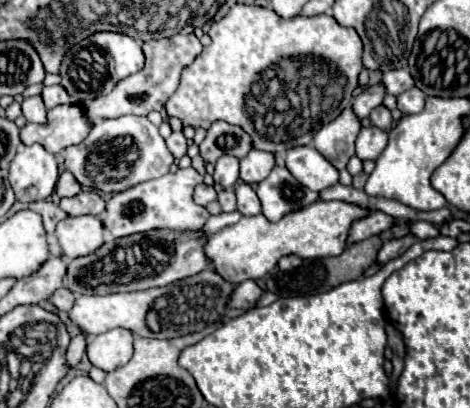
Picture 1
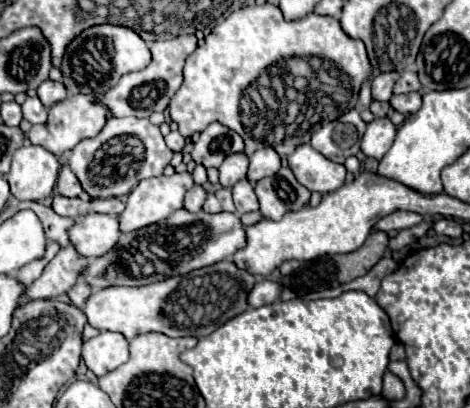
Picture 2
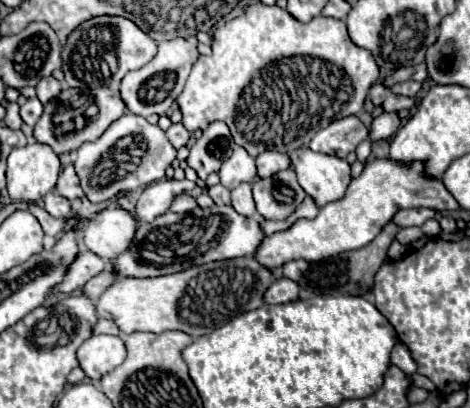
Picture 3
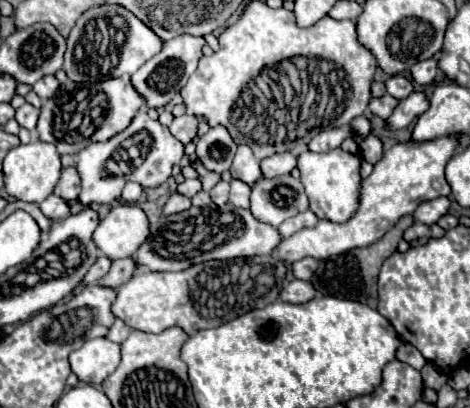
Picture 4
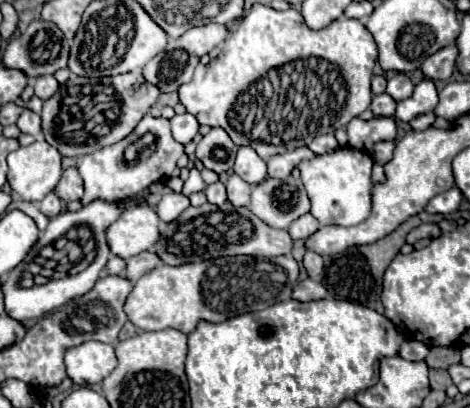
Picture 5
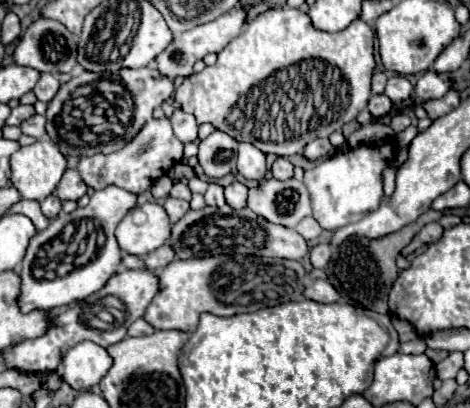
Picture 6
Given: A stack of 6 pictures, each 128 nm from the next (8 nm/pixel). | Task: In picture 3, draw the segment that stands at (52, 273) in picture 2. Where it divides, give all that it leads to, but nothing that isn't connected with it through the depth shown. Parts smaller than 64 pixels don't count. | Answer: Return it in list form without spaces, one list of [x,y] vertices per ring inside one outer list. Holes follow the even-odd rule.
[[[82,248],[76,254],[76,260],[70,264],[70,268],[64,274],[64,280],[60,284],[56,284],[56,288],[52,288],[54,294],[62,292],[62,294],[70,294],[72,290],[78,290],[80,286],[84,286],[90,278],[94,278],[96,274],[100,274],[106,268],[106,262],[96,256],[94,252]]]

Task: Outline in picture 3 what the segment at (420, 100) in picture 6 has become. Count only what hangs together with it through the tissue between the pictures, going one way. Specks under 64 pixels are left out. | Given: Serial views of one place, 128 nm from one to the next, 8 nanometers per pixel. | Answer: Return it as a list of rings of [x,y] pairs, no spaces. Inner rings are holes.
[[[380,114],[374,118],[372,126],[370,126],[370,142],[382,142],[392,138],[400,128],[400,118],[396,114]]]

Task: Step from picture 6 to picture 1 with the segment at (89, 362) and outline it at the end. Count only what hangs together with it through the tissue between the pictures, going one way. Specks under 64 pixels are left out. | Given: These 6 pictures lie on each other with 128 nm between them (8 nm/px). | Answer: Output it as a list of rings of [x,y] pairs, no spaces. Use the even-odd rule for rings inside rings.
[[[114,328],[110,332],[98,334],[88,342],[88,358],[94,366],[104,372],[124,366],[132,358],[132,332],[126,328]]]

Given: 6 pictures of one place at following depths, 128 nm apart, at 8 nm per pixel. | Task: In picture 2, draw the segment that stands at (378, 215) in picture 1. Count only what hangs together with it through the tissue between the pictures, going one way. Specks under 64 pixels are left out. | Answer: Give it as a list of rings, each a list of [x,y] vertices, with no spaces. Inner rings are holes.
[[[392,212],[384,218],[380,218],[376,224],[374,224],[374,230],[382,230],[382,232],[390,232],[390,230],[404,230],[404,228],[412,228],[416,224],[422,222],[422,216],[420,214],[414,214],[414,212]]]

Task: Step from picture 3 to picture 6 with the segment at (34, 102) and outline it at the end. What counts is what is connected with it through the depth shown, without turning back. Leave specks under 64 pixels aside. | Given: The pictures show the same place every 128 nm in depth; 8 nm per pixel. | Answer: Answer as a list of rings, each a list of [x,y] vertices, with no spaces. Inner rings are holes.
[[[34,114],[34,116],[30,116],[28,120],[24,120],[24,124],[22,124],[20,128],[22,128],[22,132],[24,132],[26,136],[34,136],[34,138],[38,140],[38,138],[44,138],[44,136],[46,136],[44,126],[46,126],[46,118]]]

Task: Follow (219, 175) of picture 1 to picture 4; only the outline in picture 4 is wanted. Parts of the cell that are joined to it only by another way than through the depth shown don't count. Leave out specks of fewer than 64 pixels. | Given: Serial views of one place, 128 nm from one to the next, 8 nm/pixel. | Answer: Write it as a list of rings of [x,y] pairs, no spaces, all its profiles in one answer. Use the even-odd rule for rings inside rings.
[[[246,144],[238,146],[234,162],[230,166],[230,174],[232,174],[232,178],[246,182],[248,186],[252,186],[262,176],[260,160],[256,160],[256,156],[252,154],[252,150]]]

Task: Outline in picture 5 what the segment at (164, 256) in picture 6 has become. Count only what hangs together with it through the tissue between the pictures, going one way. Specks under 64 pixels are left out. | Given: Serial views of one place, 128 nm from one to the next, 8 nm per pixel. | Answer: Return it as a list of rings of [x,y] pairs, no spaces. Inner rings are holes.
[[[142,252],[138,256],[132,256],[126,260],[126,270],[124,270],[124,276],[130,280],[130,282],[136,282],[142,274],[150,272],[152,268],[156,268],[160,264],[160,258],[152,252]]]

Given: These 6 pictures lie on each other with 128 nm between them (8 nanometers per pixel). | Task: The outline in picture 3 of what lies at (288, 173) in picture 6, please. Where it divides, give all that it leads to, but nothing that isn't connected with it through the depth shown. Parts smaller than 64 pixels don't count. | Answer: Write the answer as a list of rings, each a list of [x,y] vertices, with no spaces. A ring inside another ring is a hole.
[[[262,152],[256,158],[256,170],[258,170],[260,178],[274,176],[276,172],[280,172],[288,166],[290,166],[290,158],[288,158],[288,154],[282,154],[282,152]]]

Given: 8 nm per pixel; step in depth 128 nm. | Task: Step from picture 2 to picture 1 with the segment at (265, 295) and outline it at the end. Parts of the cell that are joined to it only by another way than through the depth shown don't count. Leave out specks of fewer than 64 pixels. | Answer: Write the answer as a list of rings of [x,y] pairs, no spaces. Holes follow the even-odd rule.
[[[246,280],[236,286],[236,292],[232,292],[232,300],[228,300],[228,308],[252,308],[256,300],[262,296],[262,290],[254,280]]]

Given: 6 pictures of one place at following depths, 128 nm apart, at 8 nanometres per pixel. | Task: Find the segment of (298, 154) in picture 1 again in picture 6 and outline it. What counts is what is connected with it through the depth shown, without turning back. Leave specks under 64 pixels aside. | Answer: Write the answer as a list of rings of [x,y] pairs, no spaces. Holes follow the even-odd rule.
[[[390,144],[384,146],[358,146],[350,148],[336,158],[322,160],[314,168],[304,170],[304,184],[312,200],[312,216],[324,230],[336,230],[354,221],[359,221],[380,206],[384,196],[382,170],[394,156]]]

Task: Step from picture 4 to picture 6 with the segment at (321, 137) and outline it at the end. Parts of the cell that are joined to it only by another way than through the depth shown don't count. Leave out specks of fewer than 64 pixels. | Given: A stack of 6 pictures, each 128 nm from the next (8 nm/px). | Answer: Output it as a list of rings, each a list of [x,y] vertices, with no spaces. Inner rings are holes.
[[[316,138],[316,140],[312,140],[312,142],[306,144],[304,156],[308,160],[316,160],[316,158],[326,156],[330,150],[332,150],[332,146],[330,146],[330,140],[328,138]]]

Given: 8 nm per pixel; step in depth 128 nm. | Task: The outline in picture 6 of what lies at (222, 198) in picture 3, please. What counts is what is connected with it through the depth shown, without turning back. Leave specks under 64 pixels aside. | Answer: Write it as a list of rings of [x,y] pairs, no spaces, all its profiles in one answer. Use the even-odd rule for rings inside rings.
[[[210,184],[208,190],[206,190],[206,194],[204,194],[204,198],[206,198],[206,204],[208,204],[208,206],[216,206],[216,208],[226,206],[224,188],[222,188],[220,184]]]

